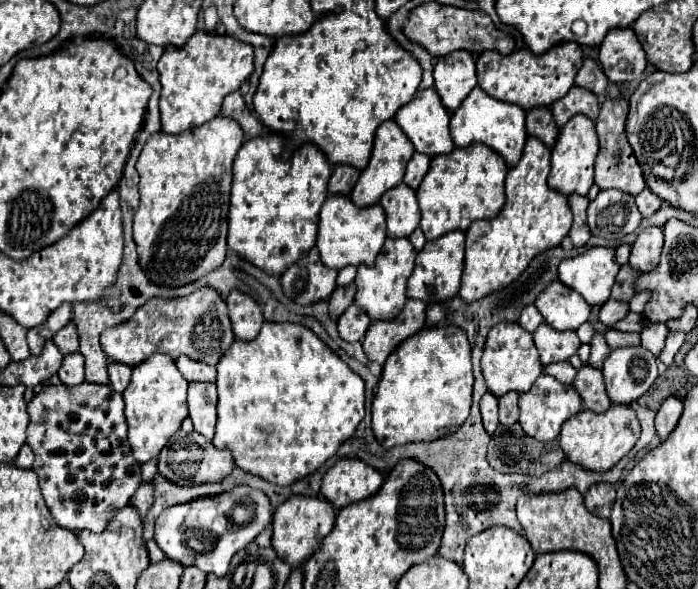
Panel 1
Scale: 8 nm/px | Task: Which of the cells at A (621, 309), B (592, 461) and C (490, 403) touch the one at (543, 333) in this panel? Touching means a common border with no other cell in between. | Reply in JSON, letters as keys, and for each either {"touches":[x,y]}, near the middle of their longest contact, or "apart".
{"A":"apart","B":"apart","C":"apart"}

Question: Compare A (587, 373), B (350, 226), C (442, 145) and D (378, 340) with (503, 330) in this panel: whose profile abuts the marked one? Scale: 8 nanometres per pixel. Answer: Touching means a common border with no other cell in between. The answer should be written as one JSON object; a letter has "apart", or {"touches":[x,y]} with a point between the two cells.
{"A":"apart","B":"apart","C":"apart","D":"apart"}

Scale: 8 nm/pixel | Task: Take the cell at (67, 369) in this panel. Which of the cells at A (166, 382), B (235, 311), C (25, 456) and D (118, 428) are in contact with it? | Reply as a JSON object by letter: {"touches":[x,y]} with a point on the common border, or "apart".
{"A":"apart","B":"apart","C":"apart","D":{"touches":[72,385]}}

